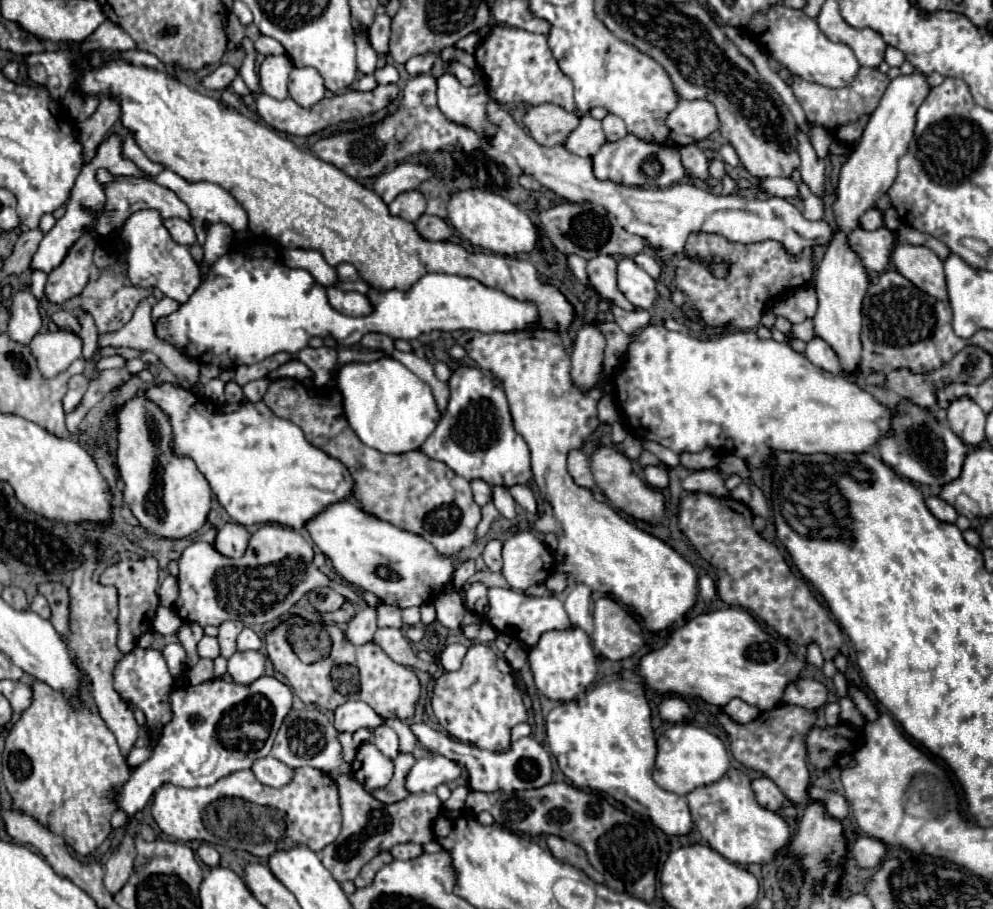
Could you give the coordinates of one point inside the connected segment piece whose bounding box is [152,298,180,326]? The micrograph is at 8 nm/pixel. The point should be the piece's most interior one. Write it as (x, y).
(165, 307)

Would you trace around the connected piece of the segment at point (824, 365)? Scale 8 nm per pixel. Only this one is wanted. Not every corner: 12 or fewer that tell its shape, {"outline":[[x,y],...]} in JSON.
{"outline":[[822,338],[806,344],[804,356],[832,374],[840,370],[836,352]]}

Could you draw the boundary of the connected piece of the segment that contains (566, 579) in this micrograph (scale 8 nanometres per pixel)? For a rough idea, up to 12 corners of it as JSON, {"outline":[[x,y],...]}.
{"outline":[[554,572],[544,586],[564,592],[570,584],[566,572]]}

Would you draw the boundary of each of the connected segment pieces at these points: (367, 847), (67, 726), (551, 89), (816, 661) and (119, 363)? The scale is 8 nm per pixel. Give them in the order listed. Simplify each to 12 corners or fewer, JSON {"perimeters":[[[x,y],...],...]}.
{"perimeters":[[[336,780],[342,832],[320,852],[336,882],[378,852],[432,840],[436,792],[382,804]],[[82,668],[32,680],[4,744],[16,808],[86,856],[130,768]],[[494,26],[476,62],[500,104],[576,112],[544,34]],[[816,642],[808,644],[808,660],[812,666],[822,668],[824,658]],[[120,354],[100,358],[96,362],[98,370],[124,368],[126,358]]]}

